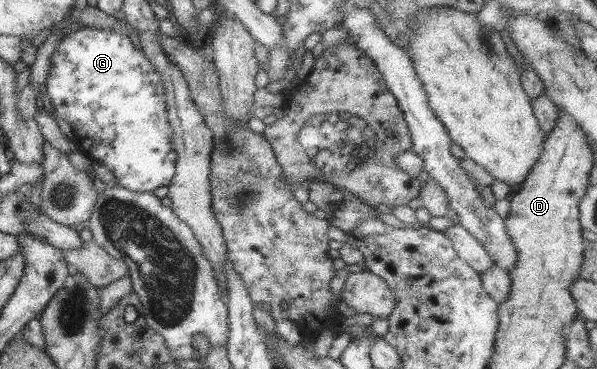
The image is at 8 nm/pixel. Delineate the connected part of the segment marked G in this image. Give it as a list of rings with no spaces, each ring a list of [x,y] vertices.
[[[84,28],[65,34],[51,54],[45,84],[55,116],[69,123],[79,148],[91,161],[111,170],[116,182],[131,192],[153,193],[156,188],[169,186],[176,173],[177,151],[173,146],[174,130],[169,122],[164,82],[131,37],[111,28]]]

